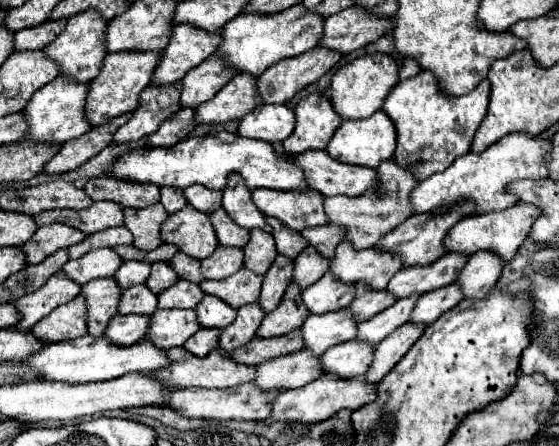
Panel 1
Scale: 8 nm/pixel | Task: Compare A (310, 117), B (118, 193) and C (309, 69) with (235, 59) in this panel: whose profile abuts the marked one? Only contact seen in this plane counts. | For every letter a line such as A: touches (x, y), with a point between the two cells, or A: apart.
A: apart
B: apart
C: touches (286, 58)

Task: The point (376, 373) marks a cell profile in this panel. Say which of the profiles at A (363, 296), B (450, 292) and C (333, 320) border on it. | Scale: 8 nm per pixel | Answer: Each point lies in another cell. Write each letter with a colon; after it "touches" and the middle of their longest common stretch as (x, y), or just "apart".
A: apart
B: touches (417, 324)
C: apart

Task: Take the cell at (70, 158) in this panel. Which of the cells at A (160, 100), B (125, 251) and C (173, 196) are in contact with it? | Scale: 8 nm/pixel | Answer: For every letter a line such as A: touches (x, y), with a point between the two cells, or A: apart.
A: touches (118, 128)
B: apart
C: apart

